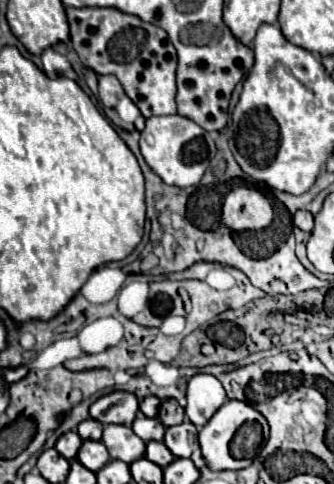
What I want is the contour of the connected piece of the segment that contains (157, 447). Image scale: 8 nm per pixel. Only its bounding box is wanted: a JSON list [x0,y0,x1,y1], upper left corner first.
[145,440,175,468]

